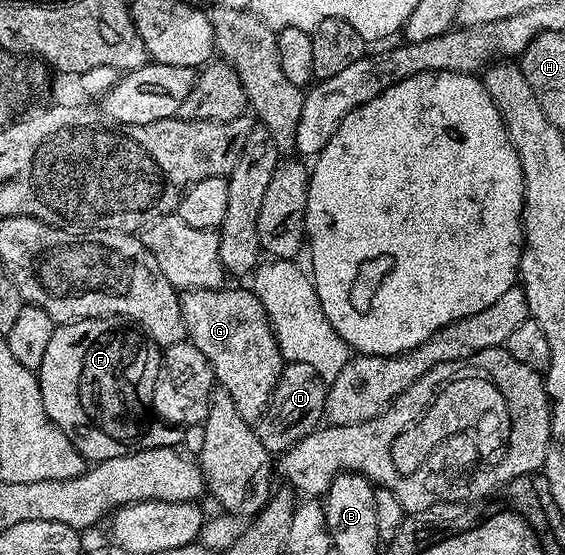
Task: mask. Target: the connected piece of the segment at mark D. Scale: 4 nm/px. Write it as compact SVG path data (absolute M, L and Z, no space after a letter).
M307 362L286 363L282 367L269 405L265 407L265 413L255 421L259 442L263 442L270 454L286 452L318 428L325 414L326 391L327 382L319 378L319 373L312 366L307 366Z

